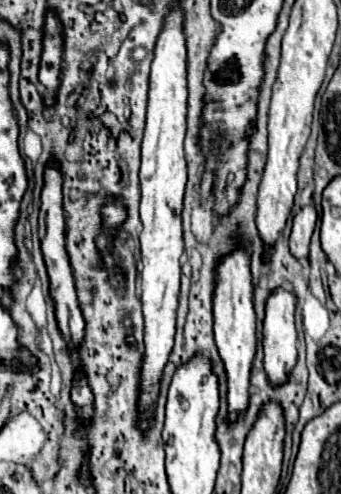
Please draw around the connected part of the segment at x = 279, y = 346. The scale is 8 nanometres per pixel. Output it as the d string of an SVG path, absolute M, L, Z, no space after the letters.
M278 287L266 299L266 319L264 319L264 369L270 381L282 383L286 381L290 369L296 363L296 327L294 327L294 309L296 309L296 295L284 287Z

